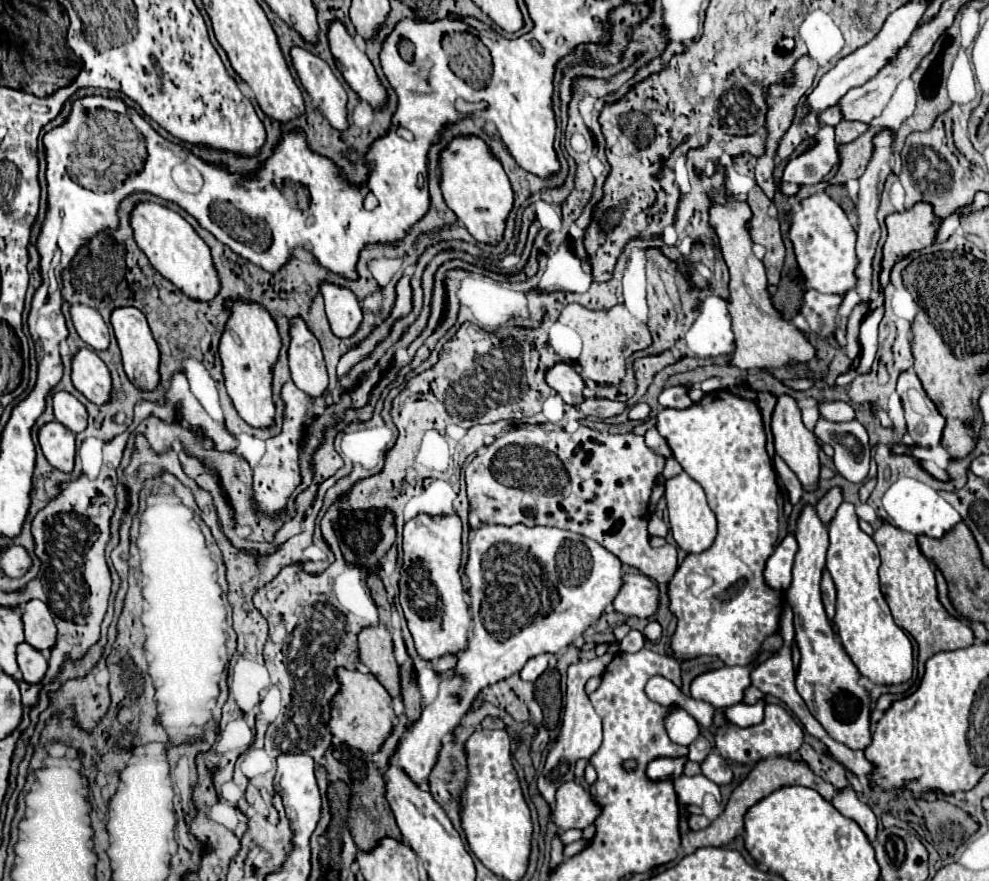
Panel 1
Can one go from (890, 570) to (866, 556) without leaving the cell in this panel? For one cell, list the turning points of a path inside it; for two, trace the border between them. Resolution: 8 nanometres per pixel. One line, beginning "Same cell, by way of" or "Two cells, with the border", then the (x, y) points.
Two cells, with the border (872, 537), (878, 547), (881, 558), (881, 566), (878, 571), (881, 591), (890, 607), (894, 622), (908, 634)

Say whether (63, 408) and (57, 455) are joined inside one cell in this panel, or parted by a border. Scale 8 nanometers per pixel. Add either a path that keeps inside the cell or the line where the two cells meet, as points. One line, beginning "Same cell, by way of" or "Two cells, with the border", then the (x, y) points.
Two cells, with the border (55, 419), (58, 422), (60, 422), (60, 424), (66, 426), (66, 428), (72, 430), (72, 432), (74, 432), (76, 436)

